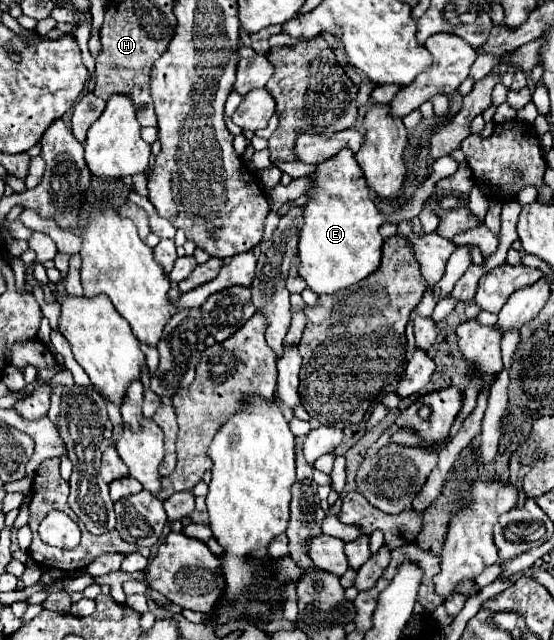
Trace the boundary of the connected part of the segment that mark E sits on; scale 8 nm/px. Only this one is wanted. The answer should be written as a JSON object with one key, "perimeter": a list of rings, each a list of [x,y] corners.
{"perimeter":[[[348,148],[320,162],[316,172],[312,172],[312,182],[314,188],[306,192],[308,202],[302,212],[304,226],[298,238],[298,274],[316,294],[334,294],[340,288],[364,280],[380,266],[384,238],[378,228],[384,222],[384,216],[374,206],[364,182],[364,172],[356,162],[354,152]]]}

